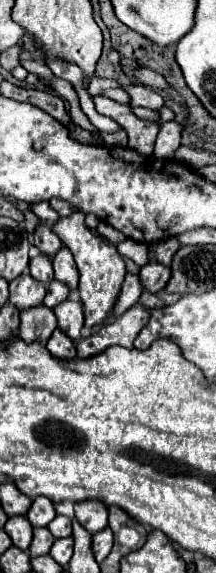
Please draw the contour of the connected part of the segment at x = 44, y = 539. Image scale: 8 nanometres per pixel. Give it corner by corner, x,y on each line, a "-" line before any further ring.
34,528
34,538
32,538
32,544
28,548
30,556
42,556
42,554
48,554
50,548
54,544
54,536
50,536
50,530
48,528

